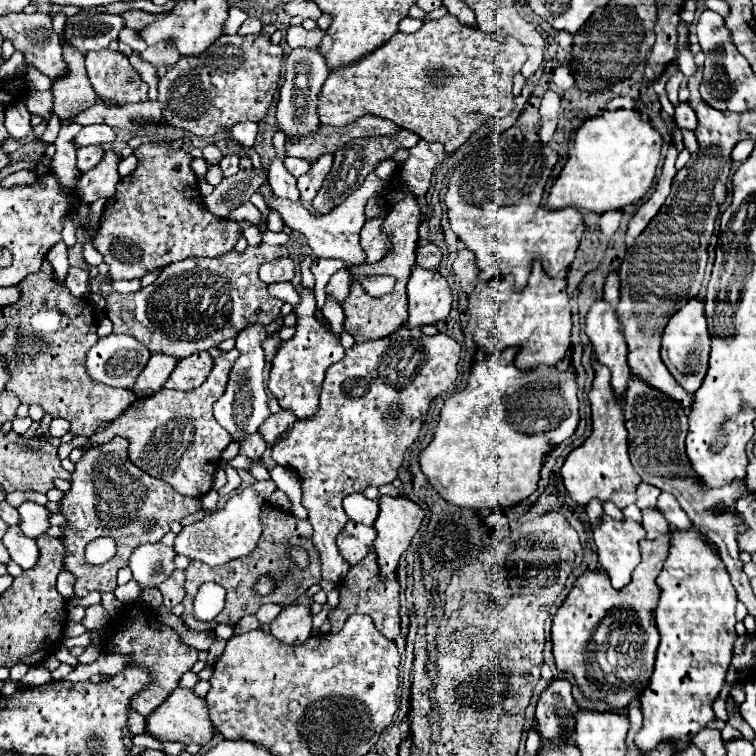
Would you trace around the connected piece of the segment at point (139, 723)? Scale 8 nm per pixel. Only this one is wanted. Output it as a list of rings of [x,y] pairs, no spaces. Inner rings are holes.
[[[135,710],[129,712],[129,718],[131,718],[131,724],[129,724],[129,730],[133,734],[143,734],[145,732],[145,718],[141,714],[137,714]]]

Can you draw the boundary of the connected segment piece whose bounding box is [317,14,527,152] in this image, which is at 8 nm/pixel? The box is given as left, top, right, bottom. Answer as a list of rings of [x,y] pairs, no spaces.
[[[453,16],[423,22],[415,34],[395,32],[381,48],[369,52],[355,64],[335,68],[329,72],[317,102],[317,114],[323,124],[345,126],[359,116],[375,114],[395,122],[399,128],[411,130],[427,142],[441,142],[445,152],[457,150],[481,124],[491,118],[499,108],[507,116],[513,108],[513,76],[521,72],[527,60],[523,44],[511,36],[483,34],[477,28],[463,26]]]

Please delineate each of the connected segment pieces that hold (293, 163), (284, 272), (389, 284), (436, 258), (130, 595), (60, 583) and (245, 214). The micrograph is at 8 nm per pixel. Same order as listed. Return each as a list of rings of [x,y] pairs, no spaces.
[[[285,158],[285,168],[295,176],[295,178],[299,178],[299,176],[303,176],[307,170],[309,170],[309,162],[305,162],[305,160],[301,160],[301,158]]]
[[[277,258],[271,262],[265,262],[259,268],[259,278],[267,284],[271,282],[289,282],[293,278],[293,260],[291,258]]]
[[[361,276],[361,286],[369,296],[379,298],[389,294],[389,290],[393,290],[395,280],[391,276]]]
[[[425,244],[415,250],[415,266],[425,270],[437,270],[441,262],[441,250],[435,244]]]
[[[130,580],[127,584],[117,586],[114,591],[116,598],[122,602],[127,603],[137,599],[137,595],[141,592],[139,585],[135,580]]]
[[[61,570],[61,574],[57,576],[57,592],[59,592],[65,600],[69,600],[69,598],[73,596],[73,584],[75,584],[73,574],[67,572],[67,570]]]
[[[243,202],[231,216],[229,220],[235,220],[235,222],[251,222],[253,226],[259,226],[261,224],[261,212],[259,208],[255,208],[251,202]]]

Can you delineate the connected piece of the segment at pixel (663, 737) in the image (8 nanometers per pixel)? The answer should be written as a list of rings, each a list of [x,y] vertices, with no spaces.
[[[697,528],[673,532],[669,556],[665,560],[663,572],[657,578],[657,584],[661,588],[661,600],[655,610],[655,622],[661,634],[661,642],[657,648],[651,680],[639,694],[645,720],[641,730],[635,734],[635,746],[641,754],[649,754],[661,742],[669,742],[675,746],[677,752],[681,752],[691,744],[691,734],[697,734],[711,720],[715,720],[713,702],[719,698],[719,692],[725,684],[725,674],[733,658],[733,642],[737,638],[735,632],[737,592],[729,580],[723,562],[699,538]]]

